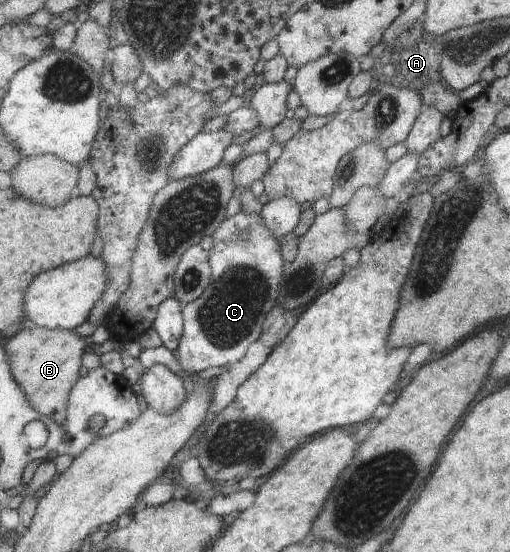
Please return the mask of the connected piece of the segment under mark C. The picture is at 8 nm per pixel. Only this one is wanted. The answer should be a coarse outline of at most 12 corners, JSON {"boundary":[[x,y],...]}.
{"boundary":[[258,213],[212,236],[212,279],[183,304],[175,355],[143,369],[197,378],[259,339],[286,265]]}

